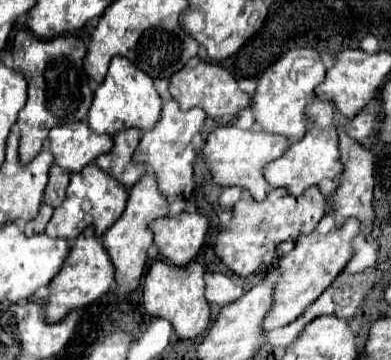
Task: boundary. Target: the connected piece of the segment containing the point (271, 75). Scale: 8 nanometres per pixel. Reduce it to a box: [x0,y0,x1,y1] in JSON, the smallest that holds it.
[254,47,326,141]

